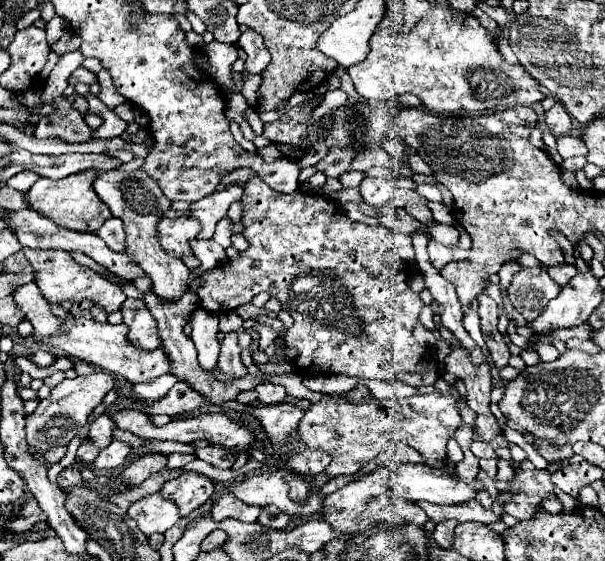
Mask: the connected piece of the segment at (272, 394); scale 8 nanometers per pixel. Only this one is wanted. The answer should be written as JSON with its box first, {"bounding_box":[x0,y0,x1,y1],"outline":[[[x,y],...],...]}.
{"bounding_box":[256,382,288,404],"outline":[[[264,382],[264,384],[256,386],[256,392],[258,392],[258,400],[262,404],[276,404],[276,402],[282,402],[284,398],[288,398],[286,388],[272,384],[272,382]]]}

